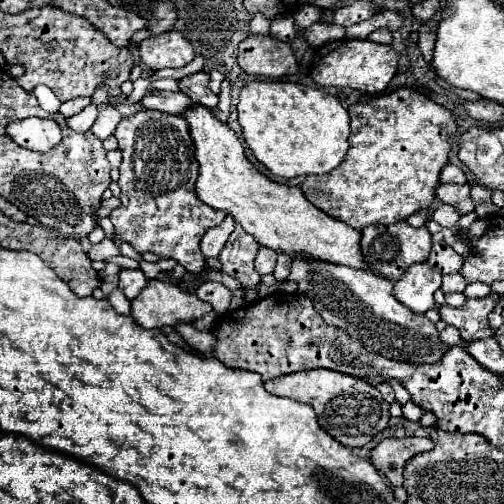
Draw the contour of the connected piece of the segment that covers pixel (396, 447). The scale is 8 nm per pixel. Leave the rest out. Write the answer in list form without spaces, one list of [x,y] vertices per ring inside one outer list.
[[[387,437],[369,451],[369,461],[381,471],[393,487],[403,487],[403,465],[415,453],[429,451],[433,441],[427,437]]]

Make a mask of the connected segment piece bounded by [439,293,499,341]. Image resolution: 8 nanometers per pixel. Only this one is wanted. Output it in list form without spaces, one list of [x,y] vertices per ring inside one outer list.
[[[491,293],[489,297],[483,297],[483,299],[467,299],[467,303],[459,309],[441,305],[439,313],[445,323],[449,323],[461,331],[463,341],[485,339],[485,337],[493,335],[487,315],[493,311],[497,299],[499,299],[499,295]]]

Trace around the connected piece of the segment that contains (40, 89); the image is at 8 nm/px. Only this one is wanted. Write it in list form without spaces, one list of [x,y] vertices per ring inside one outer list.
[[[38,85],[34,89],[34,94],[38,99],[39,105],[49,113],[57,113],[61,107],[61,101],[55,97],[53,93],[47,86]]]

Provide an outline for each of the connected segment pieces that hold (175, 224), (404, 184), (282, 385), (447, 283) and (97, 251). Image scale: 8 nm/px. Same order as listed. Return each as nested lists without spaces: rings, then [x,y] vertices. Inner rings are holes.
[[[139,111],[123,117],[113,135],[123,153],[119,167],[121,207],[109,215],[115,235],[127,241],[137,253],[151,251],[161,259],[175,259],[191,273],[203,271],[207,263],[199,241],[207,229],[221,225],[227,213],[209,207],[195,195],[197,161],[187,121],[181,115]]]
[[[399,87],[349,107],[351,149],[339,165],[325,175],[311,175],[301,181],[305,197],[323,213],[363,229],[373,223],[391,225],[419,209],[431,209],[439,173],[449,163],[451,137],[457,135],[453,113],[427,95]]]
[[[309,369],[283,375],[279,379],[265,381],[265,389],[279,397],[289,397],[299,403],[307,403],[315,409],[319,425],[341,445],[361,447],[369,443],[379,431],[389,425],[389,403],[381,397],[377,387],[367,385],[359,377],[335,373],[331,369]]]
[[[449,273],[449,275],[443,275],[443,285],[441,285],[441,291],[447,295],[447,293],[463,293],[467,287],[467,281],[459,275],[459,273]]]
[[[107,237],[107,239],[103,239],[99,245],[93,245],[87,255],[89,255],[91,261],[109,261],[109,259],[115,257],[117,253],[119,253],[117,245]]]

